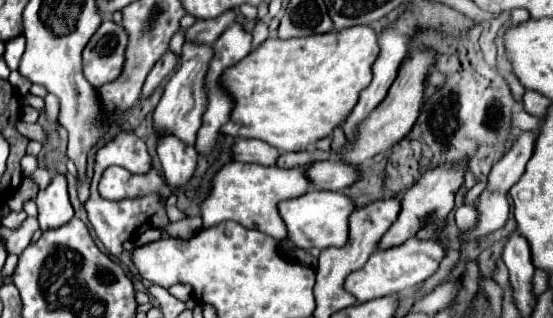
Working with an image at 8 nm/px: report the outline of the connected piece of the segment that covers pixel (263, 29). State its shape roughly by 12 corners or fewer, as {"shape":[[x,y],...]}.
{"shape":[[257,21],[253,35],[253,49],[267,39],[267,23]]}

